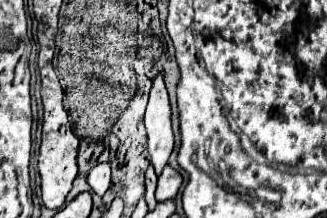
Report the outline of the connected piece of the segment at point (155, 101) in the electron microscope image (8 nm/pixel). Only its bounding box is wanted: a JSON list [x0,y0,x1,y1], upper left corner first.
[145,73,173,175]

